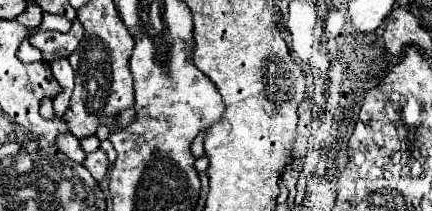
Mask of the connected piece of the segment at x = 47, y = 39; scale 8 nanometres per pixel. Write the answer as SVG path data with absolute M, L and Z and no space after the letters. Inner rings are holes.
M75 20L67 34L55 30L37 32L35 36L31 36L31 44L43 52L43 58L47 62L51 62L51 60L67 58L79 46L81 38L83 38L83 26L79 24L79 20Z

